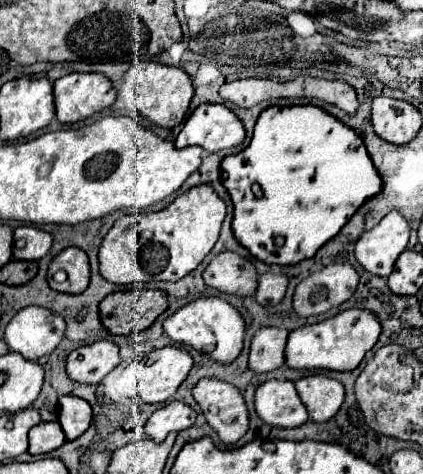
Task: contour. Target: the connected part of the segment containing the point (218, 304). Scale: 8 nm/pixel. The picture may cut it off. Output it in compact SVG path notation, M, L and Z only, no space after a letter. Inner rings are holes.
M209 296L209 298L197 298L197 300L189 302L187 306L183 306L181 310L177 310L173 316L169 316L163 322L163 330L171 340L193 346L195 350L209 354L209 358L213 358L217 362L229 364L243 350L245 320L239 314L239 310L233 308L229 302Z

